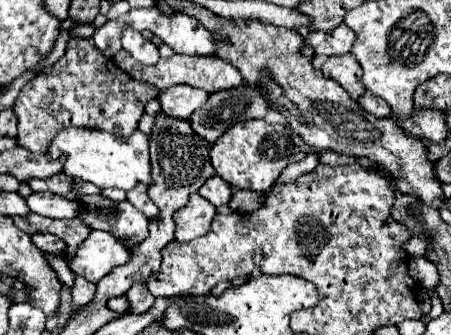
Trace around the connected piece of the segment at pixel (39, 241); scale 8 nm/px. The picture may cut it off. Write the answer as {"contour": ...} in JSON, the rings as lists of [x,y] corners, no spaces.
{"contour":[[[38,232],[38,234],[32,234],[30,238],[32,238],[32,242],[34,242],[42,252],[46,252],[46,254],[56,254],[56,252],[60,252],[60,250],[66,248],[66,244],[64,244],[60,238],[52,236],[52,234]]]}

